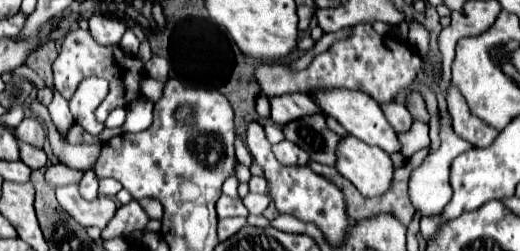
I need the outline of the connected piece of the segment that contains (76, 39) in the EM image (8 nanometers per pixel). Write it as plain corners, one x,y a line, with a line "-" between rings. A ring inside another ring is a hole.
77,29
71,31
65,41
63,47
59,51
59,57
53,63
53,83
55,89
65,97
71,99
73,93
77,91
77,85
87,79
87,77
103,77
109,83
109,93
107,97
101,101
101,105
95,109
95,117
99,123
103,123
107,119
107,115
117,109
117,105
121,105
121,101
125,101
123,105
133,103
135,99
141,97
141,83
145,79
145,63
139,59
133,59
129,55
125,55
119,45
97,45
97,41
91,37
89,31
85,29

